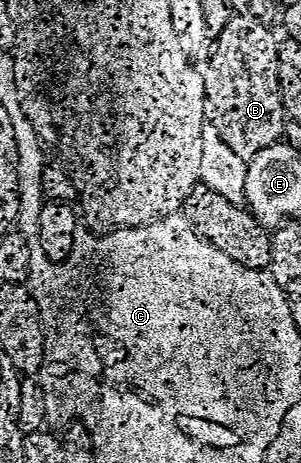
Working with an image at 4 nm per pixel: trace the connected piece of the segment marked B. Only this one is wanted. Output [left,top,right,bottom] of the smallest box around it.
[202,16,285,160]

